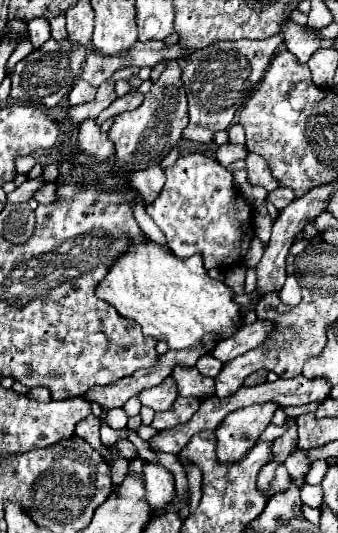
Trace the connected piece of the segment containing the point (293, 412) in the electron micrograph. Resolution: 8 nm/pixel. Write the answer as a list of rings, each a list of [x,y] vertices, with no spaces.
[[[310,403],[308,405],[303,405],[300,407],[288,406],[283,407],[286,415],[288,417],[297,418],[304,413],[310,413],[316,411],[316,409],[321,405],[321,403]]]

